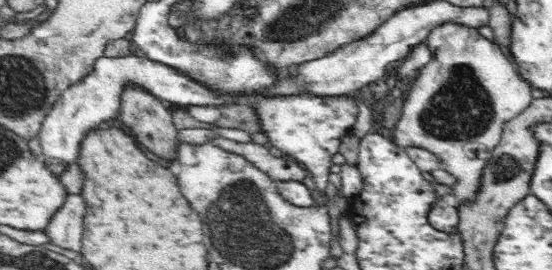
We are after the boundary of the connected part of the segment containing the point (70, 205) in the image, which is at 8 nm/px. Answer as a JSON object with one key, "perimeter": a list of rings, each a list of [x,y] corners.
{"perimeter":[[[69,194],[44,229],[45,234],[49,236],[49,242],[79,252],[83,239],[85,207],[87,205],[81,195]]]}

